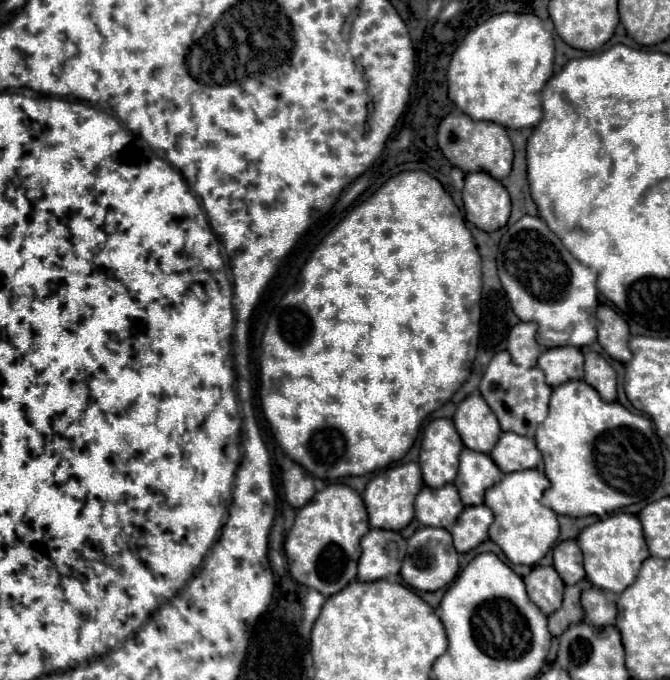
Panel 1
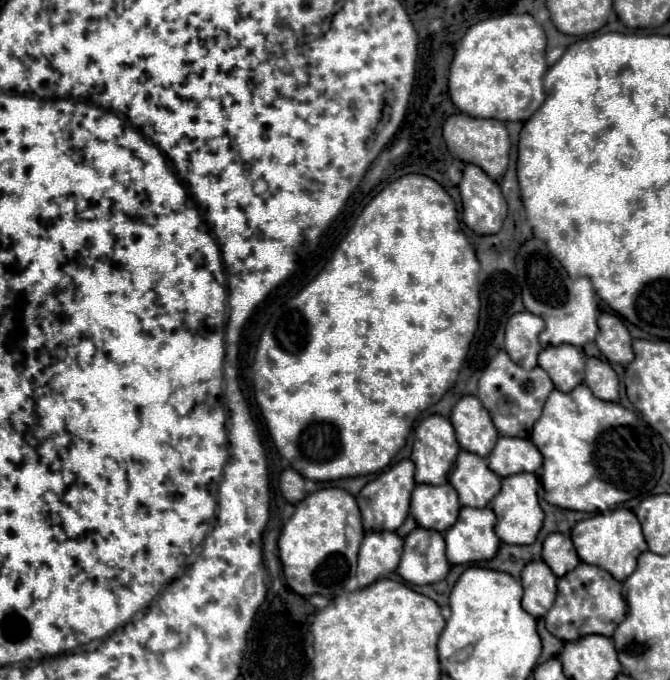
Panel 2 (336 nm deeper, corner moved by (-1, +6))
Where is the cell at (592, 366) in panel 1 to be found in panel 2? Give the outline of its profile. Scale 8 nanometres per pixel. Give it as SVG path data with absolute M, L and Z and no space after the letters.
M588 358L586 360L584 384L598 398L604 398L610 402L618 400L618 376L606 360L600 360L600 358Z

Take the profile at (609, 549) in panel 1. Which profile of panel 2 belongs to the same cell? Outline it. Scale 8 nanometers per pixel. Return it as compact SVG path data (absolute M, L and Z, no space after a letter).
M616 508L608 514L596 514L592 518L580 520L572 528L572 542L582 562L608 570L620 582L626 580L636 570L638 556L648 548L642 536L640 522L628 508Z

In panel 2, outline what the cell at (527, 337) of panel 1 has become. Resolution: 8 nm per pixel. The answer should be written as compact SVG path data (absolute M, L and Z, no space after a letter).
M530 312L514 314L506 324L506 352L508 356L522 366L524 370L532 370L536 366L536 358L540 348L538 334L544 330L544 320Z

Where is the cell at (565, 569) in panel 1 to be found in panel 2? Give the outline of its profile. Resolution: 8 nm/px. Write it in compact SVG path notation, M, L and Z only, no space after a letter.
M550 534L544 540L542 560L552 568L556 576L564 576L568 570L574 570L580 564L580 558L568 534Z

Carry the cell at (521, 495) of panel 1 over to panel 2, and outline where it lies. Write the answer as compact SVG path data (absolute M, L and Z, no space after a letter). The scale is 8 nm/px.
M512 474L502 480L502 490L492 498L490 508L494 510L496 522L496 536L506 544L532 544L542 528L544 512L538 504L538 478L534 474Z

